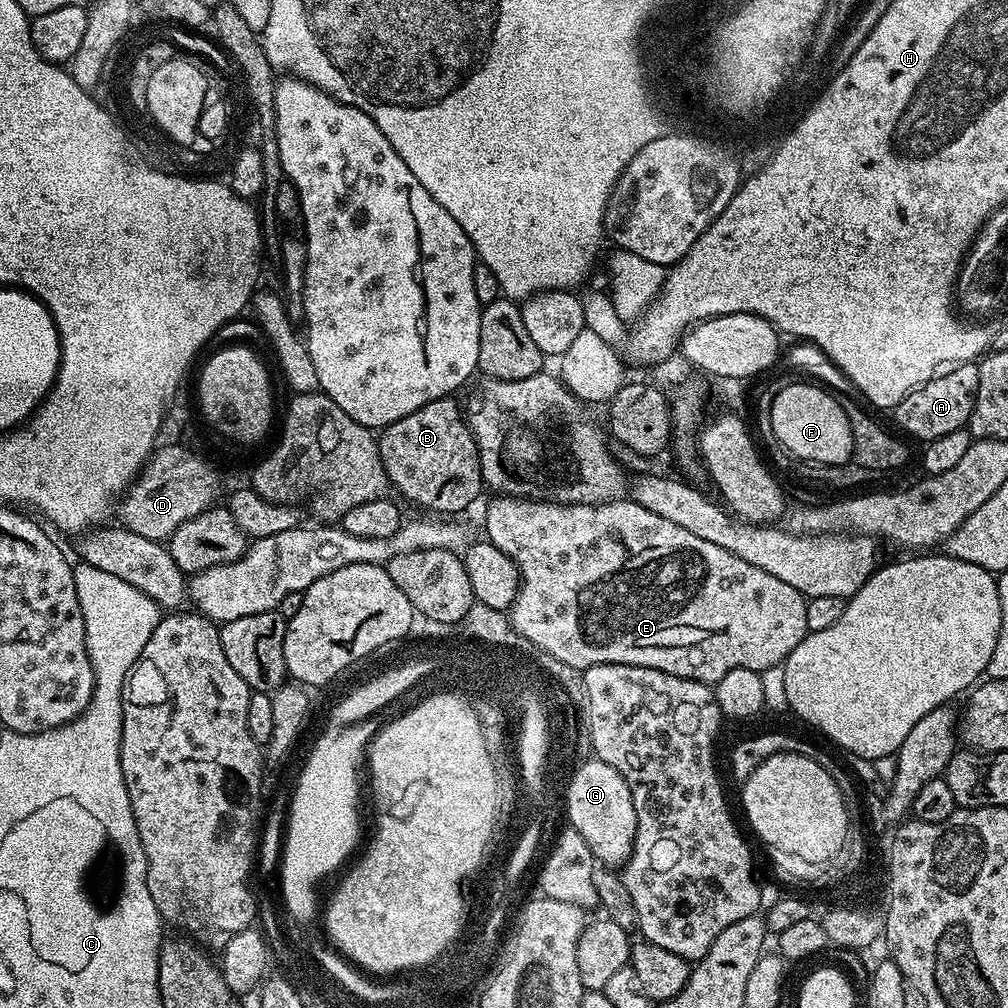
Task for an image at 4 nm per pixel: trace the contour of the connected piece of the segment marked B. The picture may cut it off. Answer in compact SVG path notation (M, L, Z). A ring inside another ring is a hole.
M445 398L428 402L426 406L422 406L418 410L414 410L414 414L406 414L406 418L398 418L398 422L389 424L387 428L379 433L378 443L380 445L380 461L388 475L388 483L393 489L396 488L409 500L412 504L417 504L420 508L425 508L428 514L452 514L448 512L464 512L476 499L480 496L480 488L482 489L482 477L480 474L480 451L476 448L476 439L473 438L472 432L468 428L468 422L464 419L461 405L455 404L455 399Z

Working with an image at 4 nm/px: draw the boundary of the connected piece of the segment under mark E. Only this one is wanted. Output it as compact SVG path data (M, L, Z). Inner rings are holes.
M500 494L496 496L497 500L489 502L484 512L484 528L488 531L488 543L498 546L498 550L510 557L520 571L520 591L516 593L516 601L510 609L512 628L523 638L528 638L534 646L568 666L581 670L599 664L642 666L714 686L726 678L730 670L745 668L763 674L775 669L788 659L794 646L798 646L798 642L802 642L809 633L806 626L808 600L801 592L794 590L794 586L786 586L782 578L774 578L774 574L758 570L758 566L752 566L738 554L730 554L730 550L722 550L722 546L714 546L714 542L705 542L690 534L690 530L682 530L682 526L674 526L674 522L654 514L654 510L646 510L646 506L637 504L631 498L611 500L605 504L555 504L552 500L519 500L510 495L514 494Z

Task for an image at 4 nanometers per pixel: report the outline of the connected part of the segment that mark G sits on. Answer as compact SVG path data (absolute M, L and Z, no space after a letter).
M595 758L585 759L571 773L566 801L566 820L567 816L567 823L575 832L582 834L582 838L586 838L593 857L601 865L623 866L631 859L632 847L636 842L636 811L634 810L634 802L628 784L620 777L618 770L614 770L606 762Z

